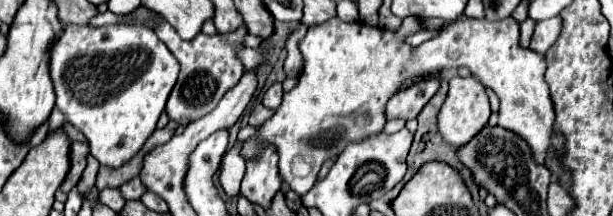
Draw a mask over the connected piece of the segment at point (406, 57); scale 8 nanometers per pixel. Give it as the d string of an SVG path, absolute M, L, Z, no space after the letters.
M339 17L319 27L309 27L307 35L299 41L303 73L297 87L285 93L275 115L259 125L259 131L243 143L241 157L245 161L257 159L263 147L273 145L279 155L279 177L291 191L305 195L313 187L325 159L339 155L355 139L381 133L387 123L383 107L407 77L423 77L461 65L469 67L475 79L497 93L501 101L499 125L527 141L537 165L547 167L549 151L557 157L563 155L565 137L553 131L555 111L543 81L545 59L531 49L519 47L519 23L515 19L457 19L445 25L435 39L411 51L403 43L403 35L411 35L417 29L423 29L417 17L407 17L397 31L345 23Z

